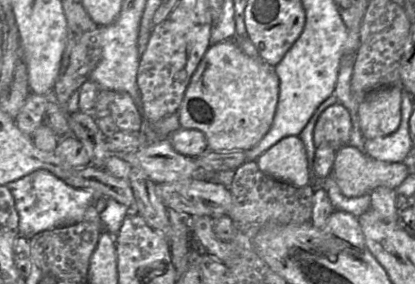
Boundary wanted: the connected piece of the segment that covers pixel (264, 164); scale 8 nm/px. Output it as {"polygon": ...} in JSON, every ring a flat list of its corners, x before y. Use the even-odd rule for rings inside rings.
{"polygon":[[287,136,262,153,257,159,265,174,297,187,310,184,305,146,299,136]]}

